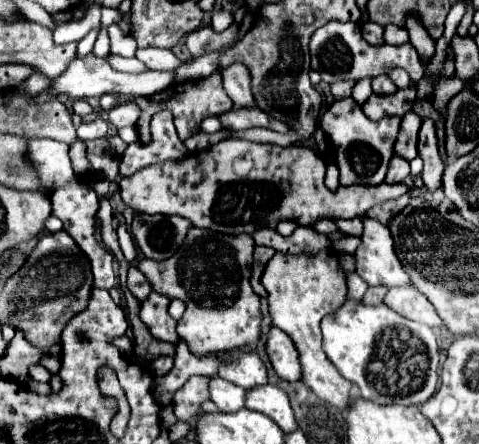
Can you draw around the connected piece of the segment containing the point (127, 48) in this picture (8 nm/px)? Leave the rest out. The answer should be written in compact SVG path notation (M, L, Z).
M113 23L108 27L108 35L110 37L110 52L122 57L131 58L135 56L137 44L130 36L123 35L118 25Z

